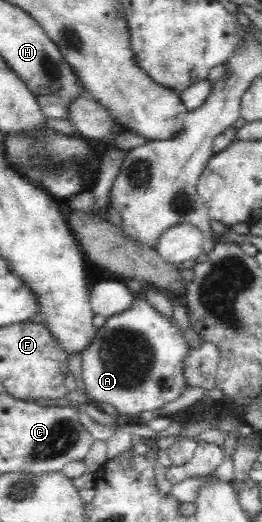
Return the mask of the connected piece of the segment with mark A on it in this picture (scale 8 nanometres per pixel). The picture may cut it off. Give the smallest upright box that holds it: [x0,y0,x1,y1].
[83,293,191,419]

